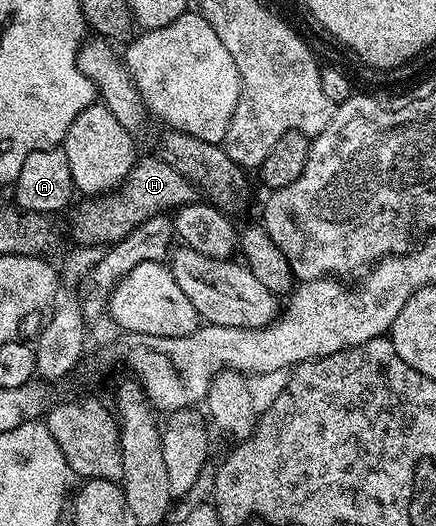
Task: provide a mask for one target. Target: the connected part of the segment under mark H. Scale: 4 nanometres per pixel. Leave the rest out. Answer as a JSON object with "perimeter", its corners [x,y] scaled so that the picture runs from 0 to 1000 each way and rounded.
{"perimeter":[[[358,295],[326,297],[280,350],[257,365],[174,384],[177,399],[174,390],[165,399],[167,443],[186,456],[179,460],[195,470],[266,466],[271,458],[300,447],[300,439],[310,439],[310,432],[319,432],[319,424],[328,424],[342,413],[404,401],[415,392],[436,390],[440,382],[454,380],[454,375],[452,354],[440,352],[420,333],[411,333],[401,317],[374,310],[374,302]]]}

